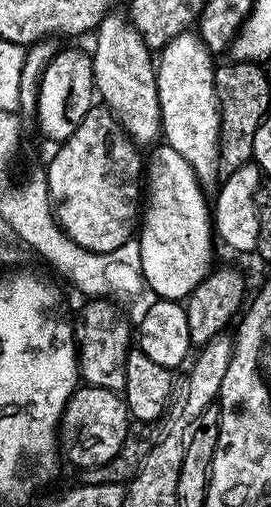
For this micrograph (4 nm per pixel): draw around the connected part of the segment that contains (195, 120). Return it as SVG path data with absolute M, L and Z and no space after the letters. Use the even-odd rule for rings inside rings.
M197 33L177 34L162 47L156 58L158 103L162 113L161 137L165 145L176 148L194 169L203 187L219 181L218 140L221 136L221 112L214 87L215 59Z

